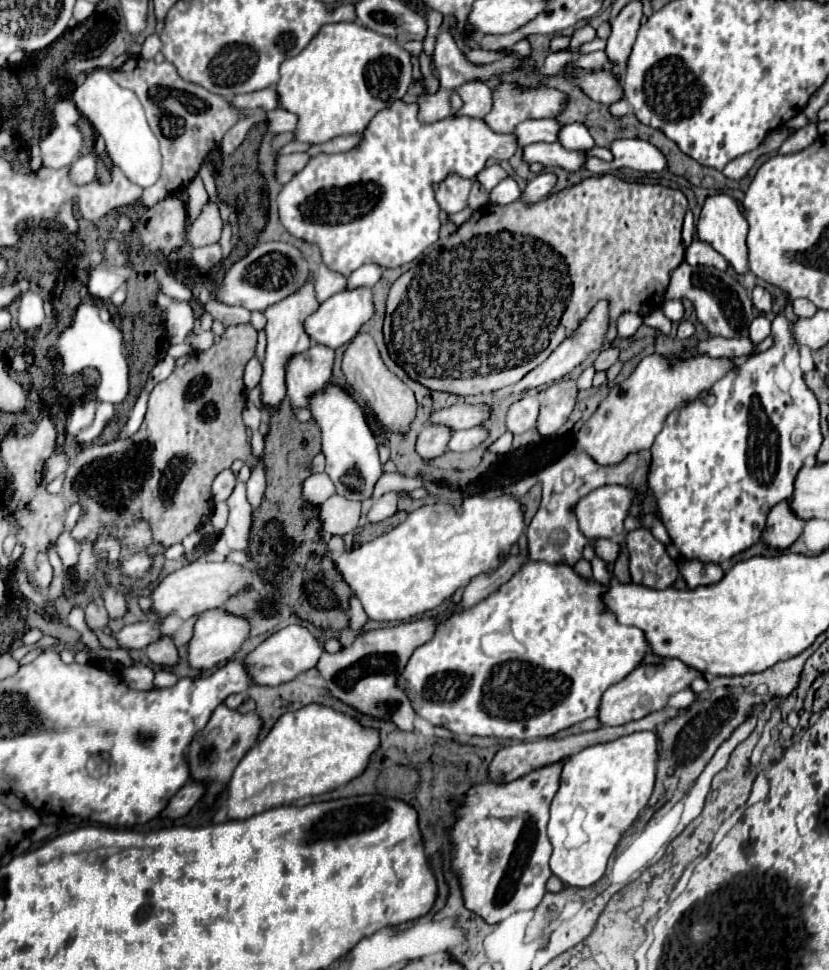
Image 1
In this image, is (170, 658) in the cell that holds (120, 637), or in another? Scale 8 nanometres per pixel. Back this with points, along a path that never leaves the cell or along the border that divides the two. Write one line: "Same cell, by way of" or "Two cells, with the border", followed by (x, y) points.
Two cells, with the border (142, 651), (149, 644), (152, 644), (155, 640), (158, 640), (159, 636), (163, 633), (163, 631)

